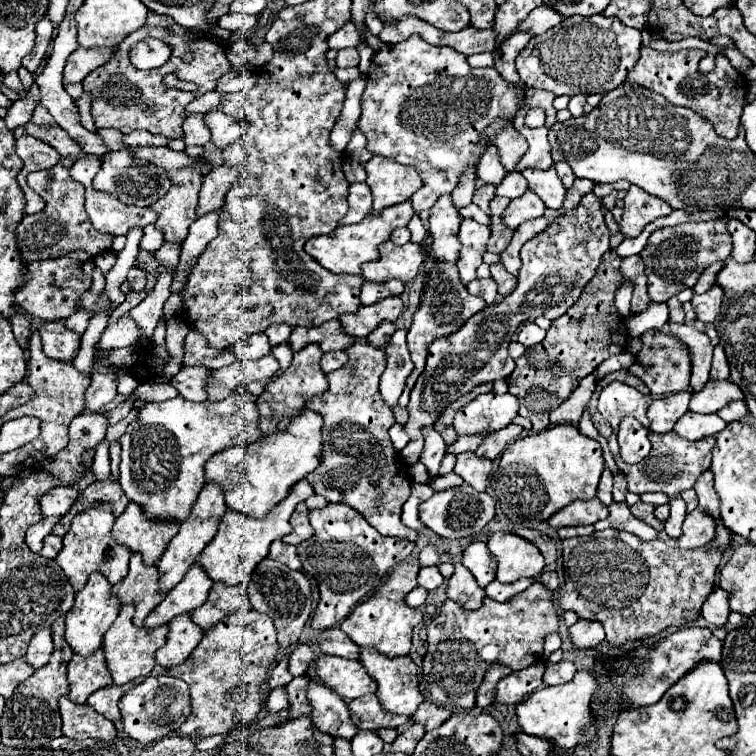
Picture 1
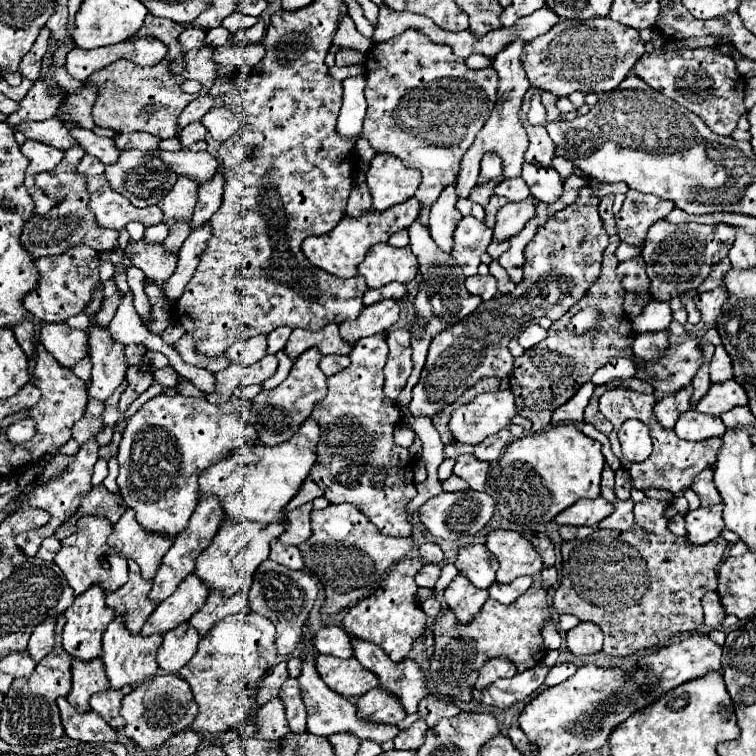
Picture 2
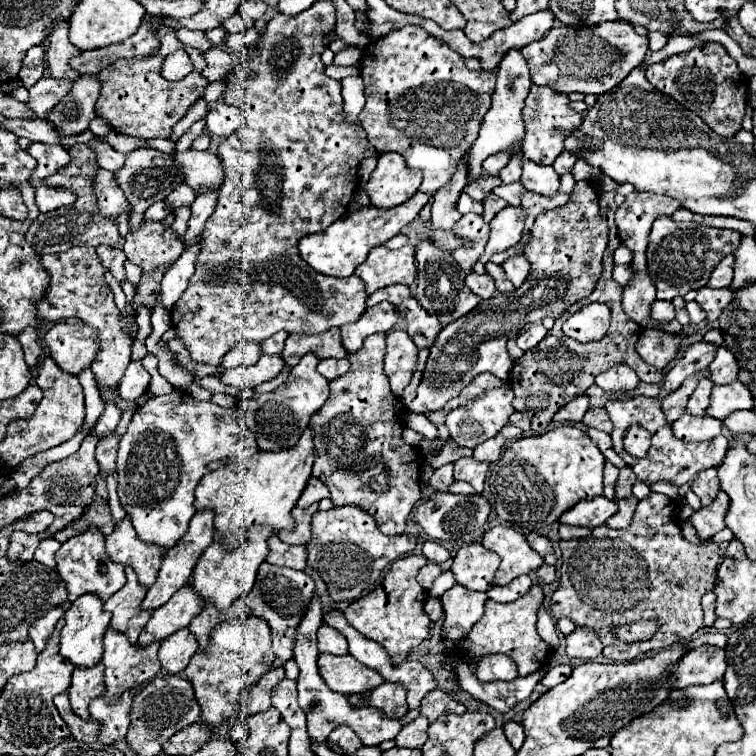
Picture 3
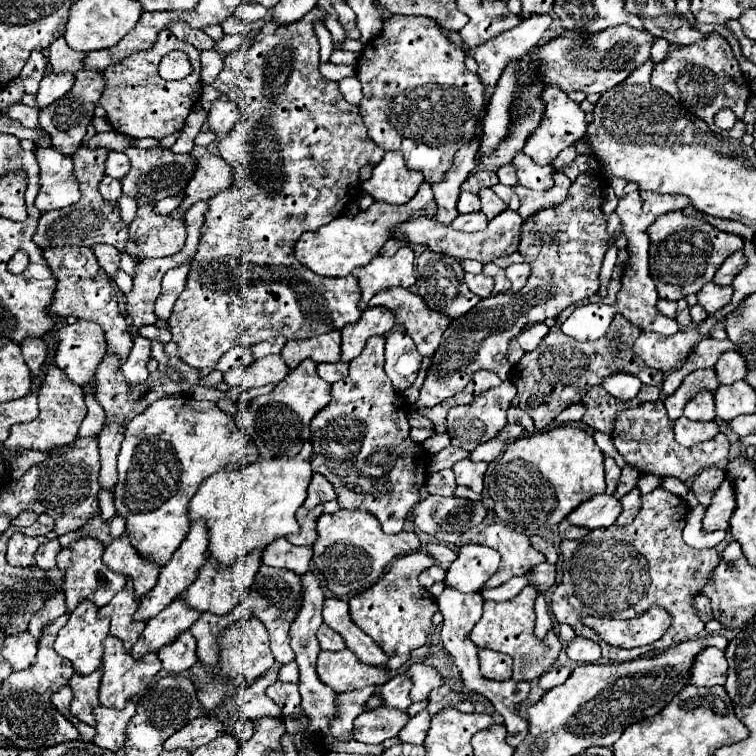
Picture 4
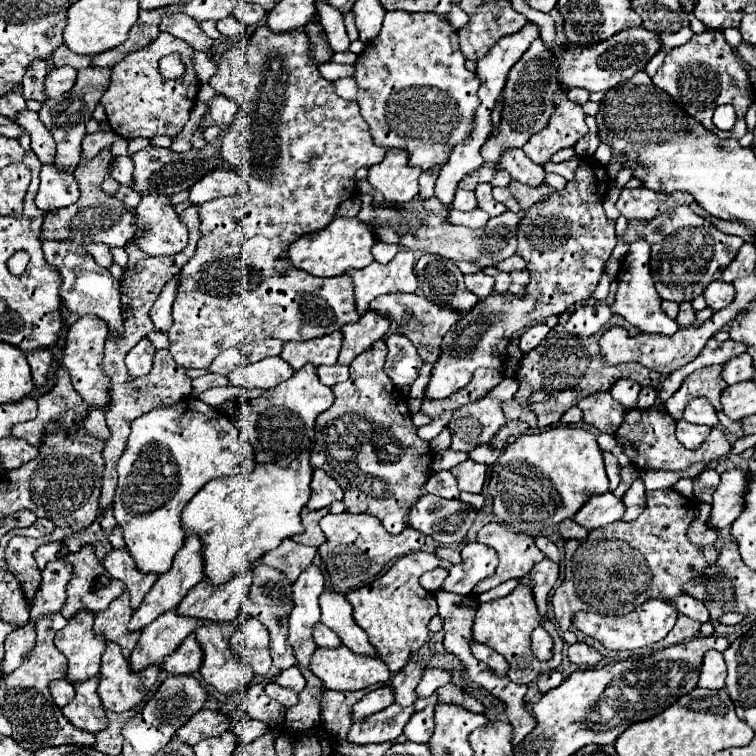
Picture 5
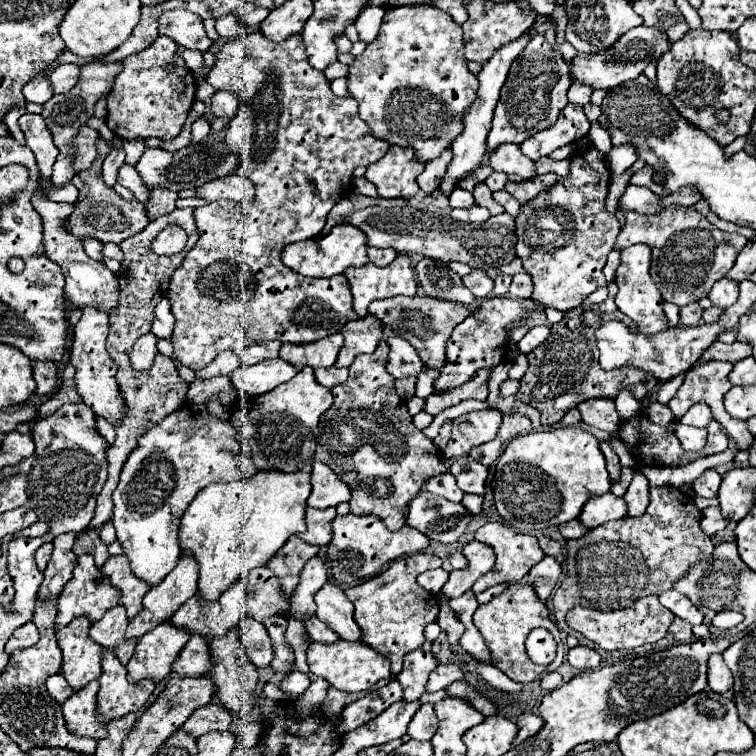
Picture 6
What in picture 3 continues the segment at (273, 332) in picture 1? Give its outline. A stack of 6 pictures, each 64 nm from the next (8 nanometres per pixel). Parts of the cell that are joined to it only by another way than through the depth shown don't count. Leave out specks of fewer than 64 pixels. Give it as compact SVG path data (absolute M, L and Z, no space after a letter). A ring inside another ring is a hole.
M276 332L274 336L270 336L268 340L262 342L262 354L280 354L286 338L288 338L286 332Z

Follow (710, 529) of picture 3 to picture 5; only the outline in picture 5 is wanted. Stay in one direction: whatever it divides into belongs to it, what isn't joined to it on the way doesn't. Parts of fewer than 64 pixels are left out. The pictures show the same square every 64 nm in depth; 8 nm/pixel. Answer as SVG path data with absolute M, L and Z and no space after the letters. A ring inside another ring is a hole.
M728 470L722 474L720 486L714 492L712 512L708 526L722 530L730 526L742 512L744 506L744 490L746 490L746 472L744 470Z

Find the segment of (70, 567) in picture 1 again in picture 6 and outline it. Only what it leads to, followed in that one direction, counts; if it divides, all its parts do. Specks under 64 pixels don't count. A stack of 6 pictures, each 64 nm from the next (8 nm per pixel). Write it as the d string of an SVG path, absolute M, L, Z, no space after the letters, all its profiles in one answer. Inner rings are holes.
M82 554L76 560L74 576L70 578L70 582L64 586L64 590L60 594L56 630L66 626L68 622L72 622L76 616L88 616L92 622L96 622L96 620L100 620L104 616L104 612L108 608L116 606L118 602L120 602L120 592L116 592L116 588L110 588L108 580L104 580L104 574L94 564L94 556L92 554Z

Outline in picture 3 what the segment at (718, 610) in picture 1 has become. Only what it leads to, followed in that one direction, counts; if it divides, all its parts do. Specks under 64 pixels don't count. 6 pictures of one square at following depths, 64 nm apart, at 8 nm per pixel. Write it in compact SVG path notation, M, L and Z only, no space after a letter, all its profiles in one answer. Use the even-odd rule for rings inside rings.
M708 592L702 596L702 610L704 610L704 624L712 626L716 622L716 594Z

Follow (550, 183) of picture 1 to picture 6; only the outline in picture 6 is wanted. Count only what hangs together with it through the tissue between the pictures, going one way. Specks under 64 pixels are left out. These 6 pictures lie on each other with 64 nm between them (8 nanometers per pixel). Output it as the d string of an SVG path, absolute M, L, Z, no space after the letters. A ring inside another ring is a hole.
M502 144L498 150L494 150L488 162L496 172L514 174L514 176L520 176L522 180L536 178L534 162L528 160L516 144Z

